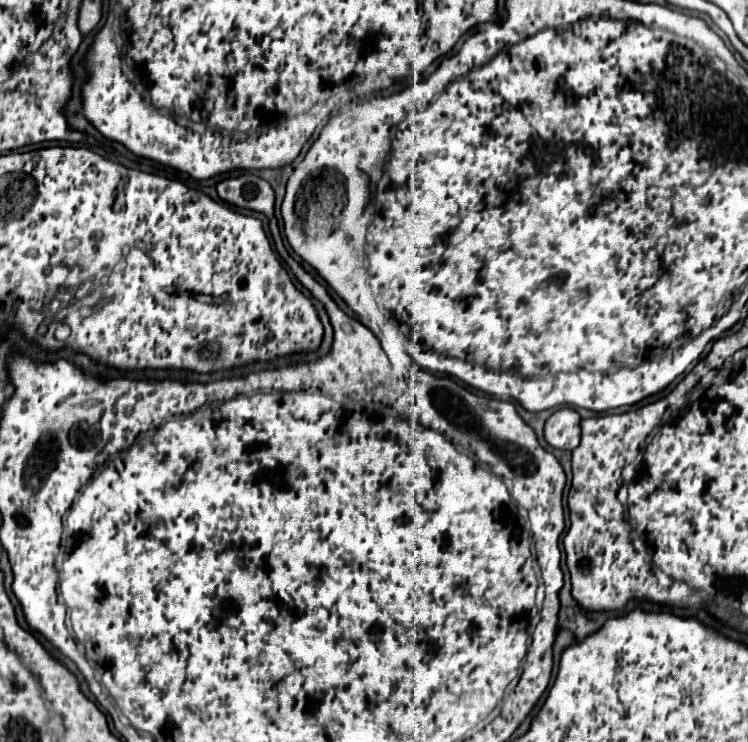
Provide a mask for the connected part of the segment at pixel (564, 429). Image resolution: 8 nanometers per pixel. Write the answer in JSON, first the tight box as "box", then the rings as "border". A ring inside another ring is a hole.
{"box":[544,408,580,450],"border":[[[574,408],[556,410],[546,420],[544,438],[552,448],[574,450],[580,444],[580,414]]]}

